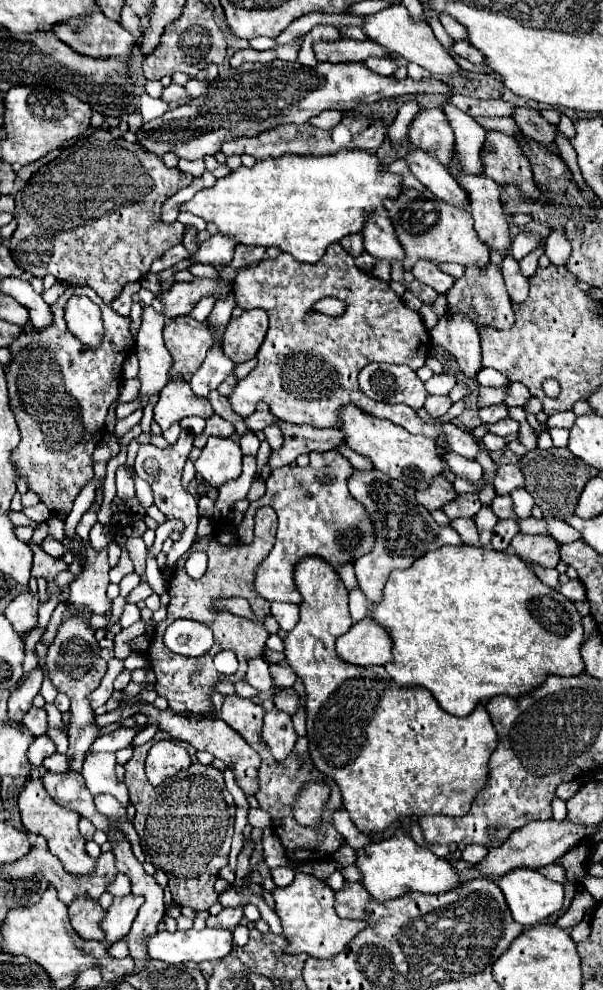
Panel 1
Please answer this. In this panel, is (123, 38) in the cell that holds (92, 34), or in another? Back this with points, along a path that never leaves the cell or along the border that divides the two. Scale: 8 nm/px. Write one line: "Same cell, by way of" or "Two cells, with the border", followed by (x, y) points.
Same cell, by way of (110, 26)

